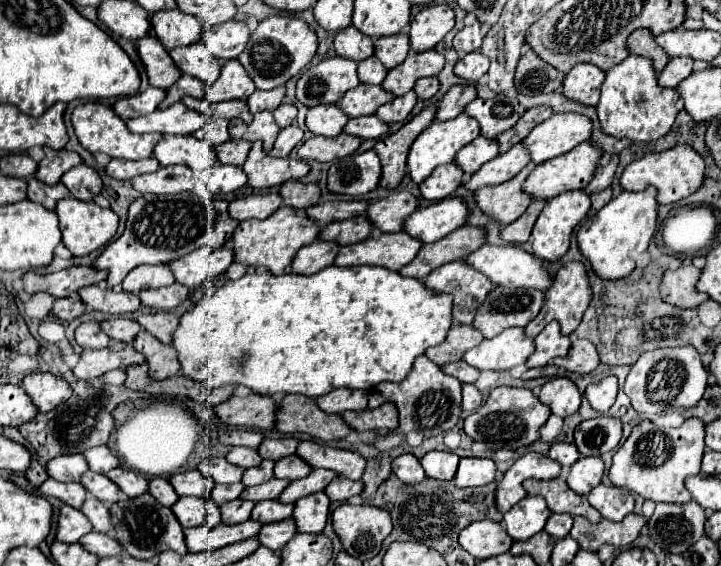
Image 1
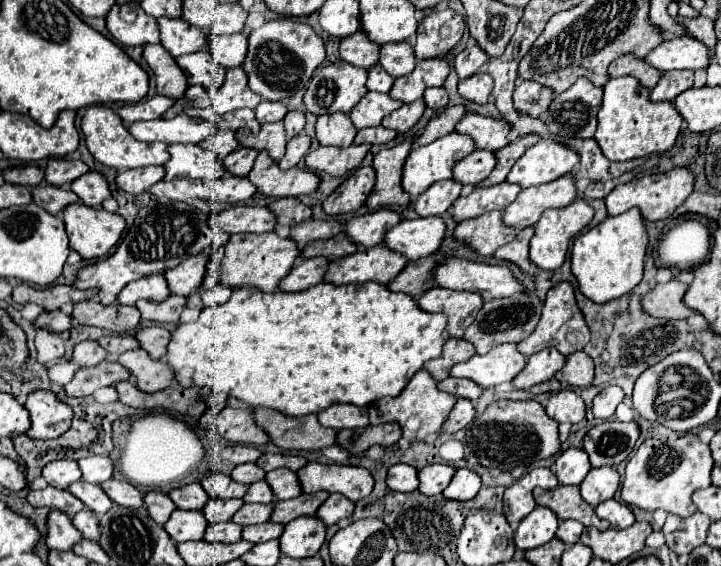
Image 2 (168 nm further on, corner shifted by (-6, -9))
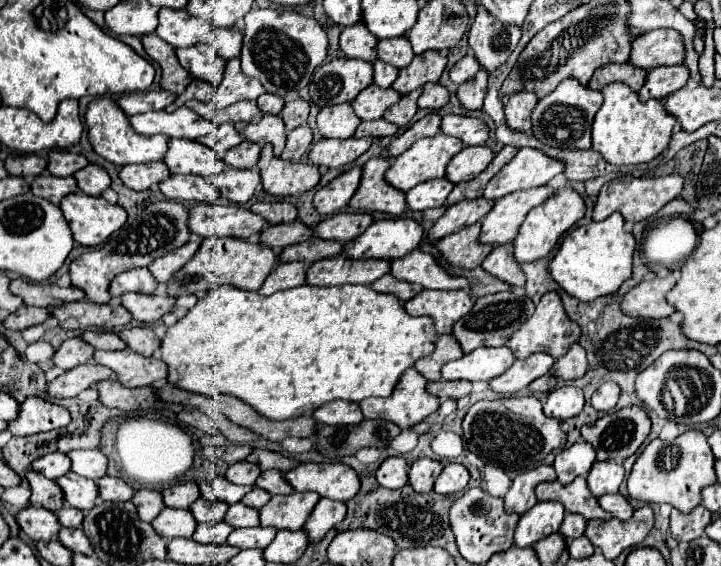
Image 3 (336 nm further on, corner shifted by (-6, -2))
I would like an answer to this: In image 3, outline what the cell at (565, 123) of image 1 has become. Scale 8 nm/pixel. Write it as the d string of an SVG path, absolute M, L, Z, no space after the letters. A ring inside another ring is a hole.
M522 148L486 186L484 198L498 200L510 192L544 186L556 174L564 172L564 162L544 154L538 148Z

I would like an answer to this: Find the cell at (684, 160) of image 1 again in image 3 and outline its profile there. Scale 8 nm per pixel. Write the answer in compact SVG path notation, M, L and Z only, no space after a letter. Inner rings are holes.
M670 174L670 176L658 176L658 178L632 178L632 176L624 176L624 178L614 178L612 182L604 184L598 200L596 200L596 208L594 208L594 220L604 220L608 218L612 212L620 212L624 216L626 222L640 222L646 220L650 216L654 216L660 208L664 208L670 200L678 198L680 192L684 188L684 178L680 174Z

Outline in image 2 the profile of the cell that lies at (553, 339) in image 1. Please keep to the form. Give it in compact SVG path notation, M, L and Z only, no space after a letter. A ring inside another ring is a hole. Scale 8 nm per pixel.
M544 349L528 357L528 365L512 379L516 389L530 389L532 385L544 383L554 377L554 373L566 363L566 357L560 355L556 349Z

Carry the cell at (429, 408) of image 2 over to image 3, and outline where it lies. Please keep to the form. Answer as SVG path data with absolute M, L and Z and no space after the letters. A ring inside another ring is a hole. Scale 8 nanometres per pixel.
M408 368L390 398L368 398L360 408L366 418L384 418L400 428L412 428L440 406L440 398L426 392L426 384L428 380L416 368Z

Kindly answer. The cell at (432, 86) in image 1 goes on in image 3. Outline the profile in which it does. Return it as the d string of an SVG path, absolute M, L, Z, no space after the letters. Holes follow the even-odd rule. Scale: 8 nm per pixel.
M428 82L424 86L424 92L418 100L420 108L428 108L428 110L438 110L448 102L448 90L442 84L432 84Z

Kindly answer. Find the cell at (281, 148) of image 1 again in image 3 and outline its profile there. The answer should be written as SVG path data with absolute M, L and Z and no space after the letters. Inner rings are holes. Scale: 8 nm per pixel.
M302 124L296 130L290 130L282 158L288 162L300 162L302 156L308 152L310 142L312 142L312 130L306 124Z

